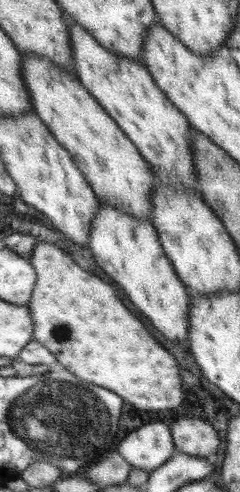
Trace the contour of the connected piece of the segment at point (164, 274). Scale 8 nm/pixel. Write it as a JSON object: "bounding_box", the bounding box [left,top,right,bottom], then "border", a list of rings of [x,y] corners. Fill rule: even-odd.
{"bounding_box":[88,201,190,341],"border":[[[100,201],[100,208],[91,222],[90,238],[88,241],[89,249],[93,254],[96,264],[125,291],[127,299],[131,305],[147,317],[147,321],[169,341],[187,341],[187,330],[189,330],[189,319],[187,312],[190,309],[190,292],[184,283],[175,273],[170,259],[166,256],[158,233],[151,221],[141,221],[135,219],[133,215],[125,215],[114,207],[109,207],[106,203]]]}

